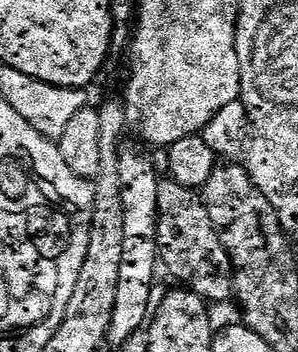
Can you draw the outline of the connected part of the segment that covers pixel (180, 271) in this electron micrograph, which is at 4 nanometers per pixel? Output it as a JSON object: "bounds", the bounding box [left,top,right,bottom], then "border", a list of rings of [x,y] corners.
{"bounds":[157,179,234,302],"border":[[[164,179],[158,189],[157,209],[157,247],[161,266],[182,282],[179,284],[191,287],[209,302],[230,299],[234,293],[232,261],[223,248],[201,196],[173,179]]]}

